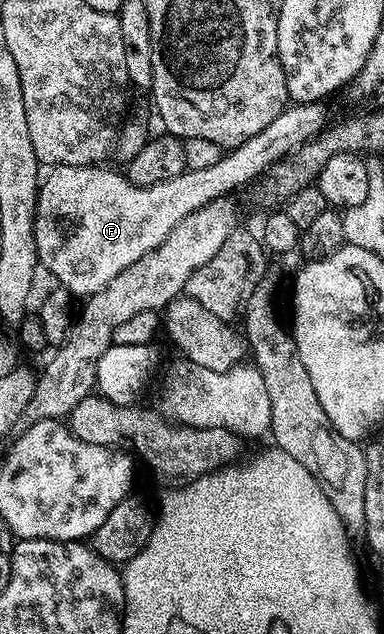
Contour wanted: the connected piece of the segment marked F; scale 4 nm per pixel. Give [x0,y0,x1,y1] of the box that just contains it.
[35,102,327,297]

